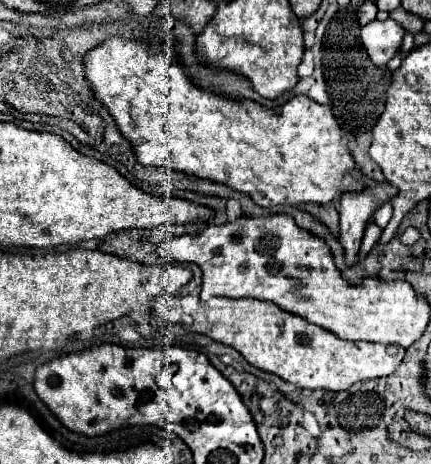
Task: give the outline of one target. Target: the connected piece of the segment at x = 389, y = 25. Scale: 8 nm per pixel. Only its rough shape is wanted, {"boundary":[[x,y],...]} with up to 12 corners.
{"boundary":[[373,20],[361,42],[375,66],[401,48],[405,30],[395,20]]}

